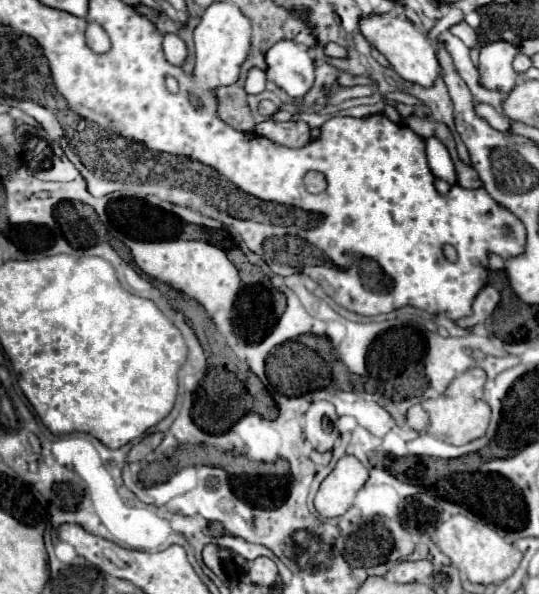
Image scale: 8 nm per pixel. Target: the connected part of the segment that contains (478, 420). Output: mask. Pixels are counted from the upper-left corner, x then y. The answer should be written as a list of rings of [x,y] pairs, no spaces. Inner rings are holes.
[[[479,367],[467,369],[459,377],[451,381],[447,391],[435,399],[427,399],[407,411],[407,425],[419,433],[431,433],[437,439],[451,443],[451,445],[465,445],[473,439],[479,439],[485,435],[489,425],[491,409],[483,399],[483,383],[485,383],[485,371]]]

